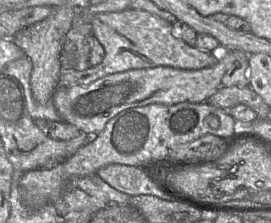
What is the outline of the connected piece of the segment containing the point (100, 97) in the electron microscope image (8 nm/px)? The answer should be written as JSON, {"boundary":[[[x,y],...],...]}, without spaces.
{"boundary":[[[220,57],[214,65],[195,70],[169,66],[130,69],[107,75],[87,85],[59,86],[52,95],[52,102],[61,119],[89,136],[96,136],[113,117],[129,108],[207,101],[222,86],[221,80],[226,70]]]}

